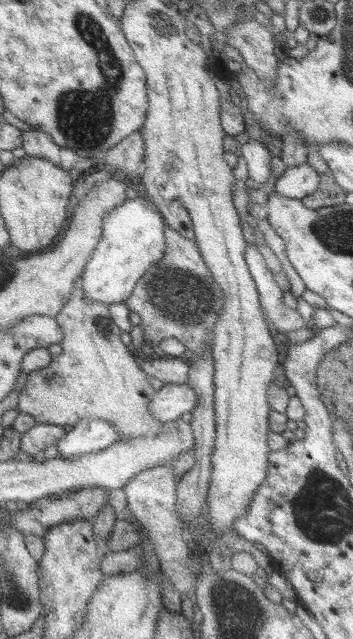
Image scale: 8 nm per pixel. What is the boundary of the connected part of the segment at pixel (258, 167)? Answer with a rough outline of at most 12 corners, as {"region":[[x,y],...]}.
{"region":[[245,140],[237,154],[246,179],[260,187],[270,175],[272,155],[261,140]]}

